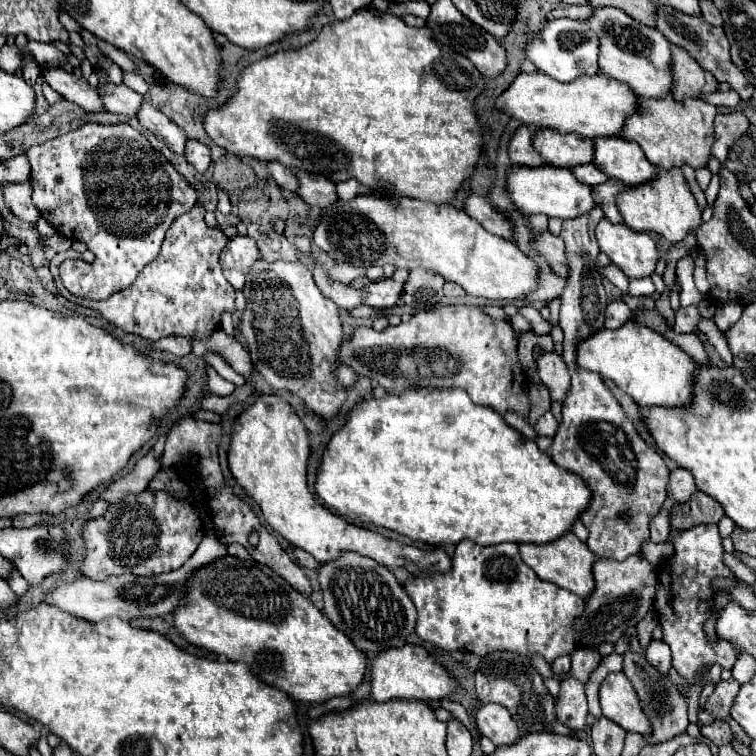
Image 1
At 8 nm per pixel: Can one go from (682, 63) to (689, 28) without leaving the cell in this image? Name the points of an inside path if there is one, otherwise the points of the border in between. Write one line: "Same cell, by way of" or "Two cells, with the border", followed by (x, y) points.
Two cells, with the border (672, 45), (686, 50), (686, 53), (689, 53), (689, 56), (692, 56), (703, 70), (711, 73), (717, 79), (717, 82), (720, 83)

